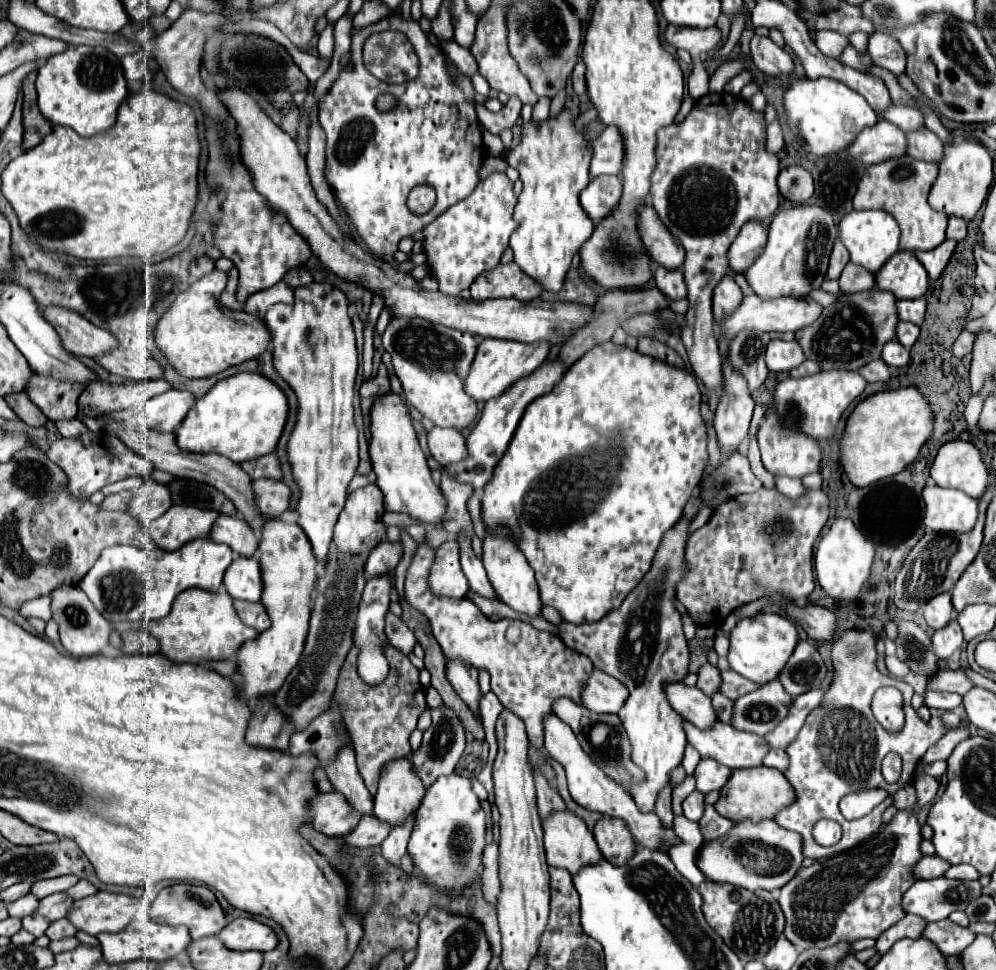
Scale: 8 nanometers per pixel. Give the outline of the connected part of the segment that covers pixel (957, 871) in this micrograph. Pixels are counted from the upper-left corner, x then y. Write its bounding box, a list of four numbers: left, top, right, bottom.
[945,865,979,881]

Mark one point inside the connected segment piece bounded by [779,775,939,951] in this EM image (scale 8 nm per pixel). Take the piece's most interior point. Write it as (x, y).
(857, 894)

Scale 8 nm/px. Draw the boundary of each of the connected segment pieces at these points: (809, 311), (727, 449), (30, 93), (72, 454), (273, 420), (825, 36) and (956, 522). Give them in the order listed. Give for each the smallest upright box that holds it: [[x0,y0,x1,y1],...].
[[715,293,821,341],[713,359,755,457],[23,77,53,149],[47,433,153,501],[175,373,287,463],[815,31,849,59],[923,479,979,533]]

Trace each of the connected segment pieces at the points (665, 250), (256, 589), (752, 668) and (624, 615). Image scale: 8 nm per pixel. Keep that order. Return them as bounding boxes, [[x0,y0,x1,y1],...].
[[641,205,685,269],[223,557,263,601],[727,613,797,683],[559,519,689,813]]

